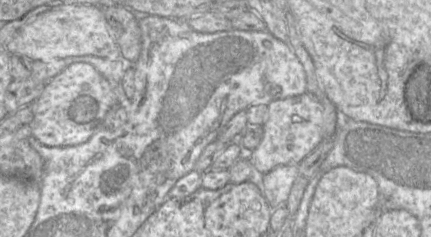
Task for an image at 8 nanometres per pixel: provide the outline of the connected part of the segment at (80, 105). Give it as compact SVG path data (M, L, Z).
M73 63L50 79L41 95L30 105L34 114L31 136L49 147L74 146L87 142L101 129L106 113L117 103L117 96L110 83L89 63Z

